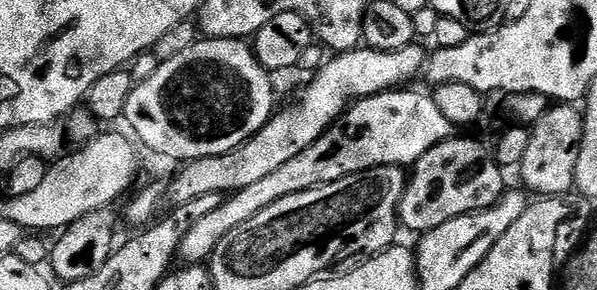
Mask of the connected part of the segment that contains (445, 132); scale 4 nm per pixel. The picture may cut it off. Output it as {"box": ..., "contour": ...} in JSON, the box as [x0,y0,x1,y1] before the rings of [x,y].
{"box":[179,88,454,264],"contour":[[[397,88],[384,94],[361,98],[344,111],[344,117],[334,123],[310,148],[306,148],[294,160],[282,164],[275,172],[225,197],[219,208],[209,212],[198,224],[186,232],[180,245],[179,261],[184,264],[204,264],[211,259],[214,248],[230,236],[246,220],[254,220],[262,208],[270,208],[274,200],[282,196],[294,196],[315,186],[325,186],[334,180],[342,180],[351,174],[366,172],[375,166],[410,168],[430,148],[453,137],[454,127],[434,104],[431,93],[419,94],[416,88]]]}

